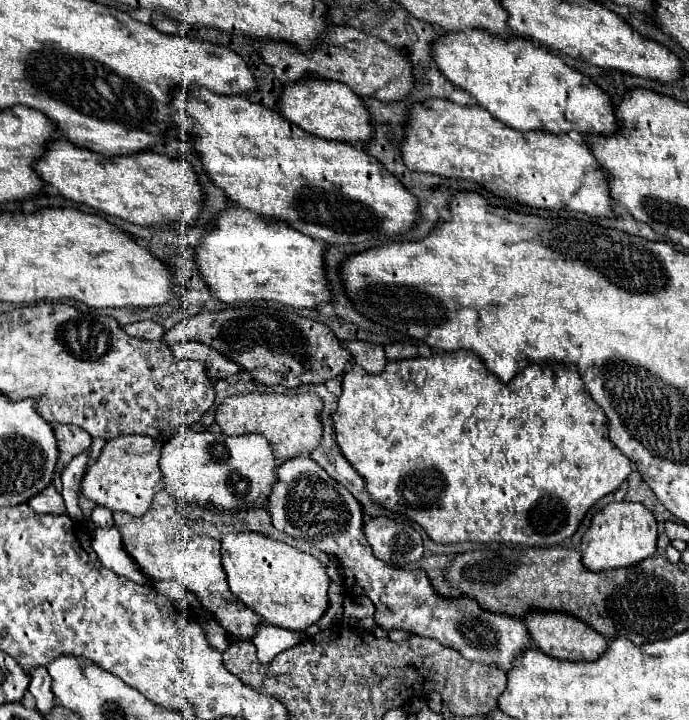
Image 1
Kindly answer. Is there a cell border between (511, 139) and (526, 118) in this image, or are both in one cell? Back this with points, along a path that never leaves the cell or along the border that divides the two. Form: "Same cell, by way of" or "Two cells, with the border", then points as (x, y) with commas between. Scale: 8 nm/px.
Two cells, with the border (477, 105), (485, 108), (495, 119), (522, 132), (541, 130), (550, 132), (550, 134), (569, 134), (576, 131), (580, 136), (585, 137)

